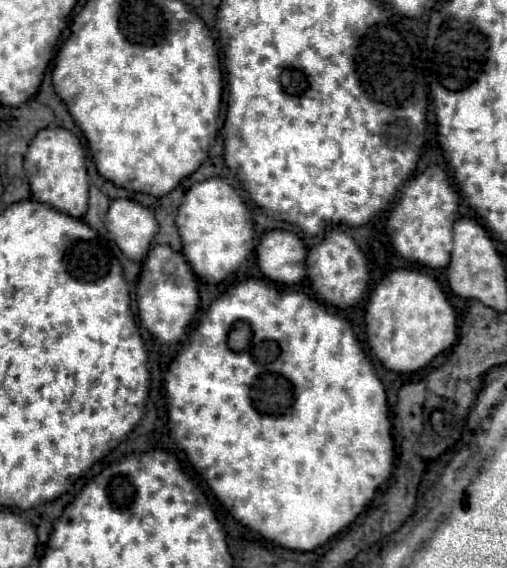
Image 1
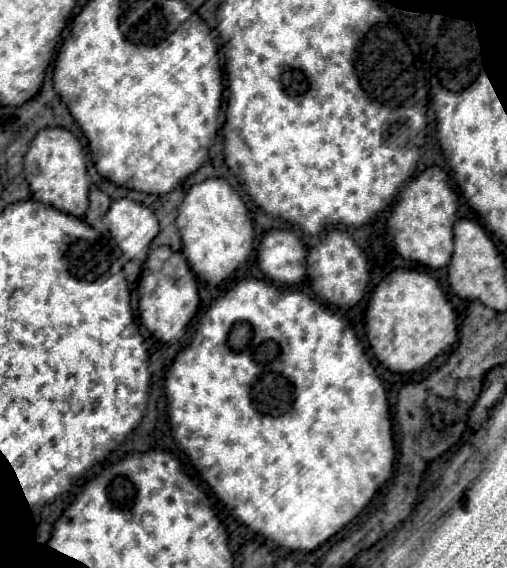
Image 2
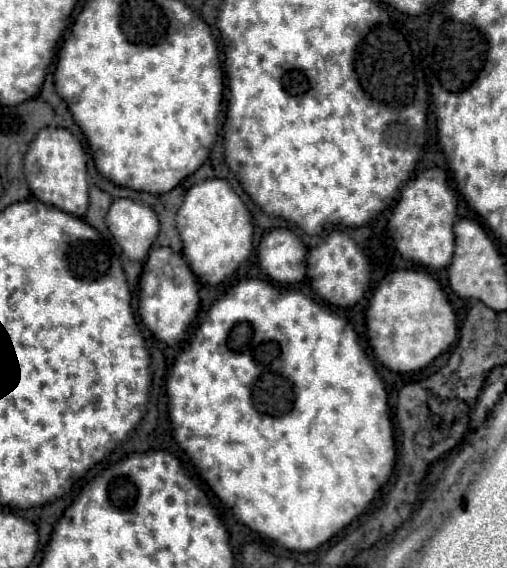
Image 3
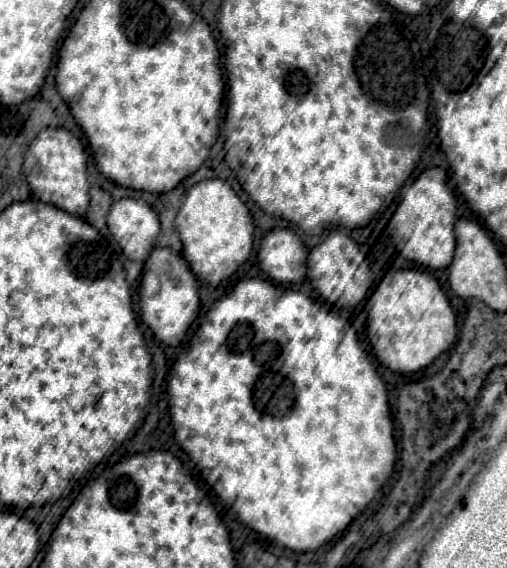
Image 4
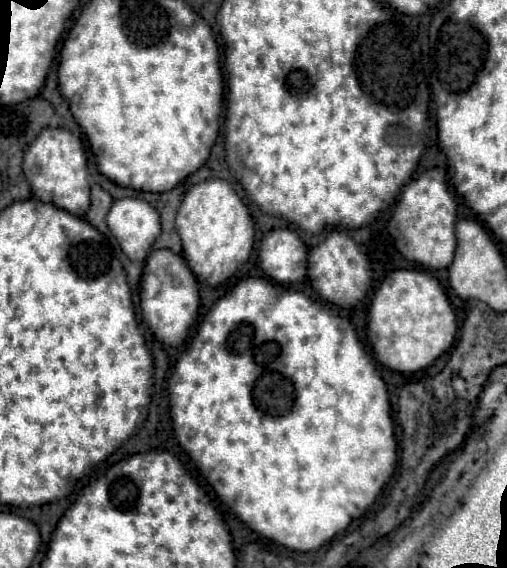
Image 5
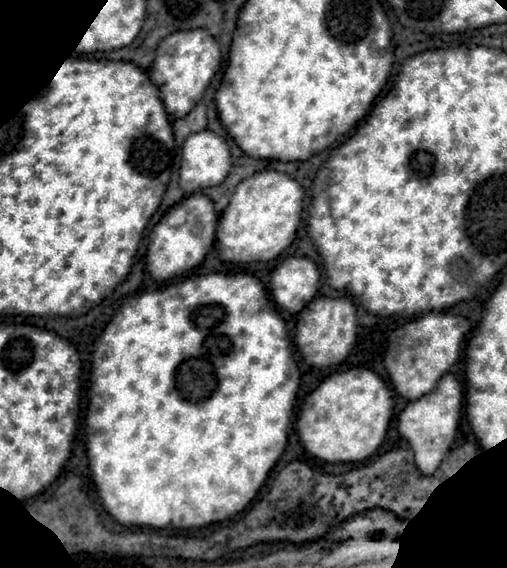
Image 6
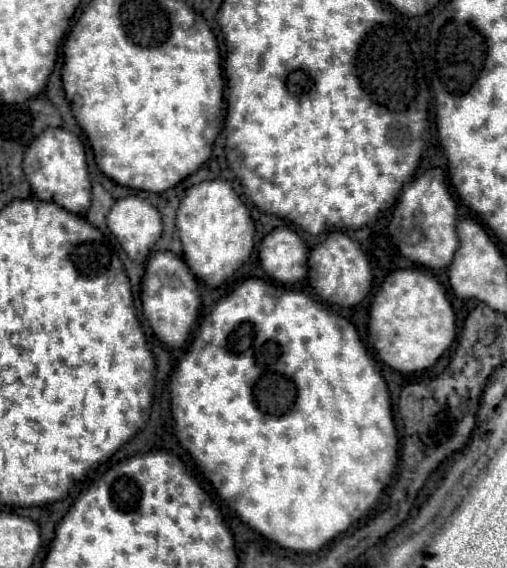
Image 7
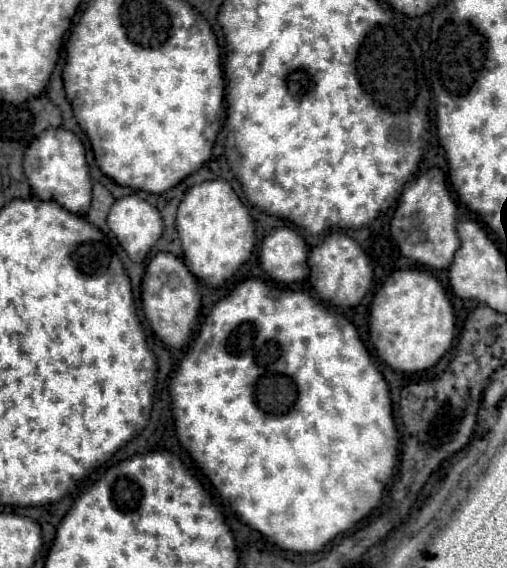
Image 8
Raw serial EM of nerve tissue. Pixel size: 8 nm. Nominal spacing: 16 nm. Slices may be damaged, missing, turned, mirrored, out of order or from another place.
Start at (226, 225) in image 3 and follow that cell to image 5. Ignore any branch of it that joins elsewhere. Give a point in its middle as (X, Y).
(216, 227)

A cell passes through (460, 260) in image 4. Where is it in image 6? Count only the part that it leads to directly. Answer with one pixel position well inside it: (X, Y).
(429, 425)

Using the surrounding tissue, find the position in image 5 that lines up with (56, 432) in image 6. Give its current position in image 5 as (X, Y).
(205, 526)

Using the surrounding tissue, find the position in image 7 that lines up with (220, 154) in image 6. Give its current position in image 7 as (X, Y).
(142, 210)

